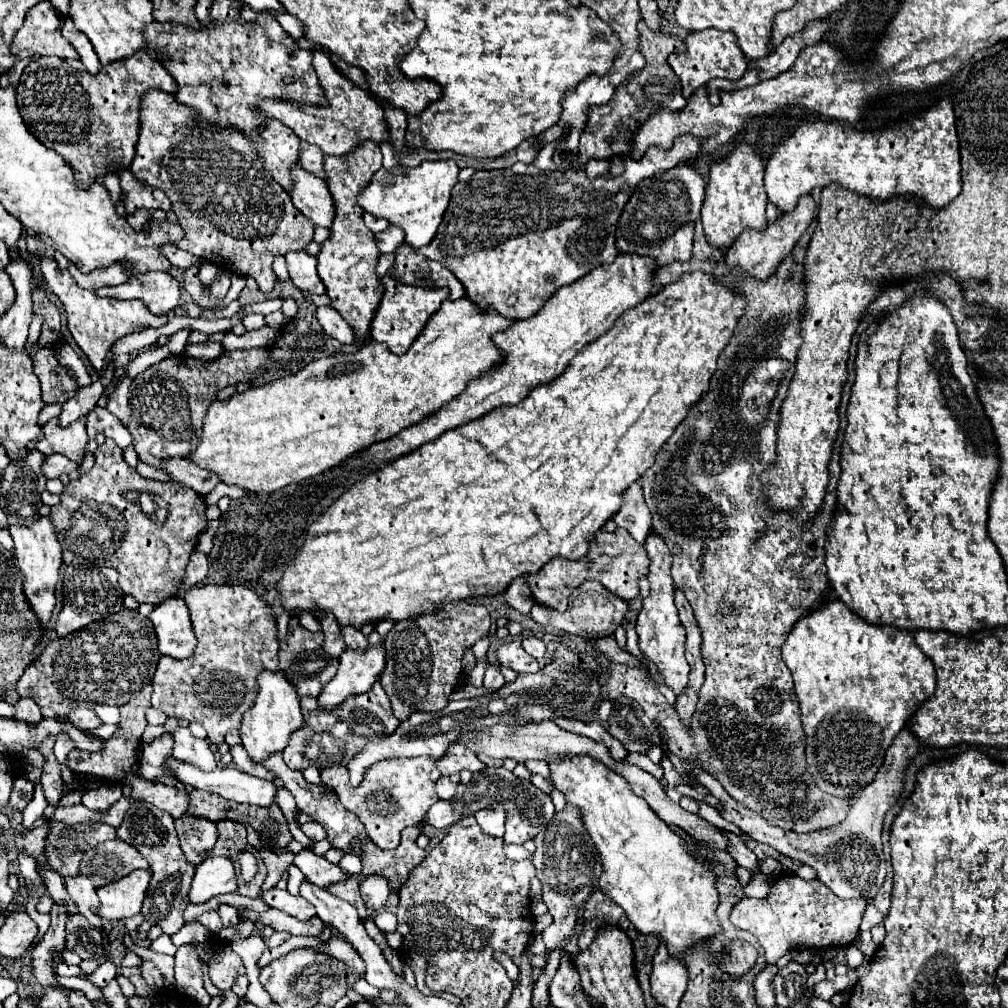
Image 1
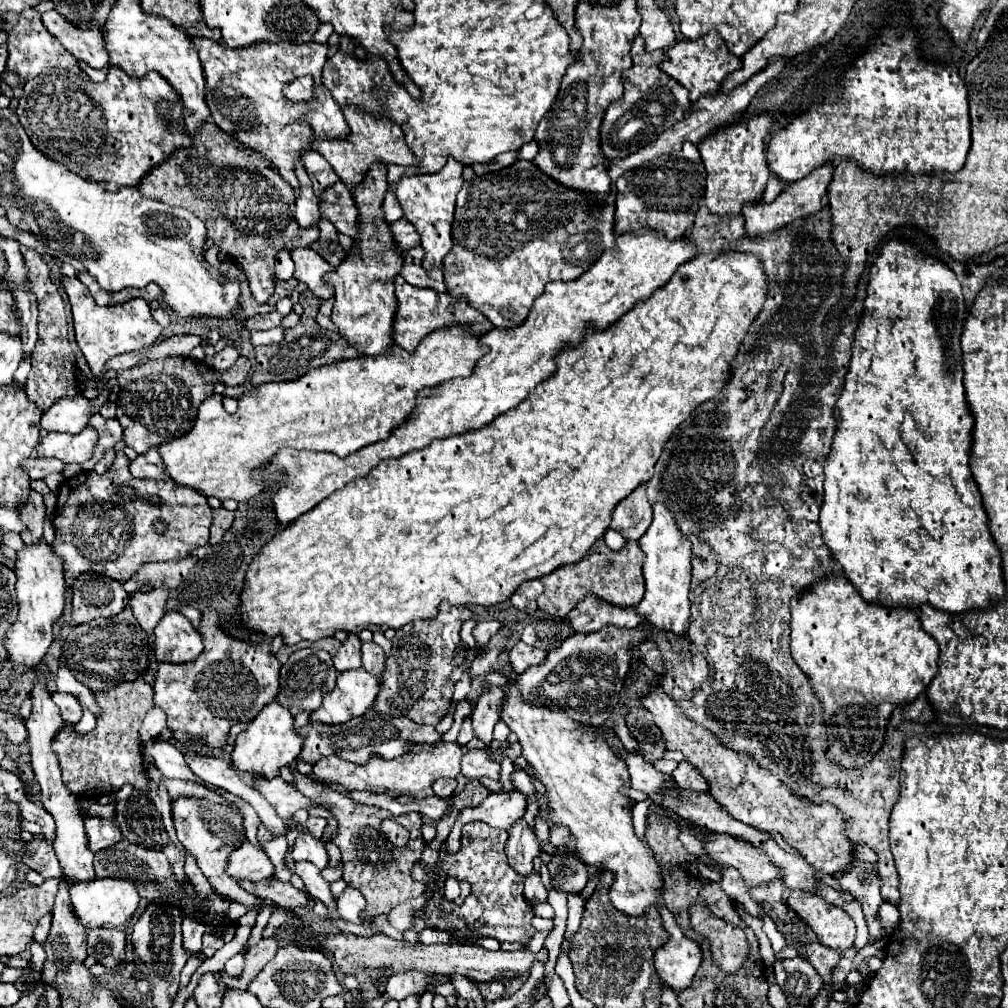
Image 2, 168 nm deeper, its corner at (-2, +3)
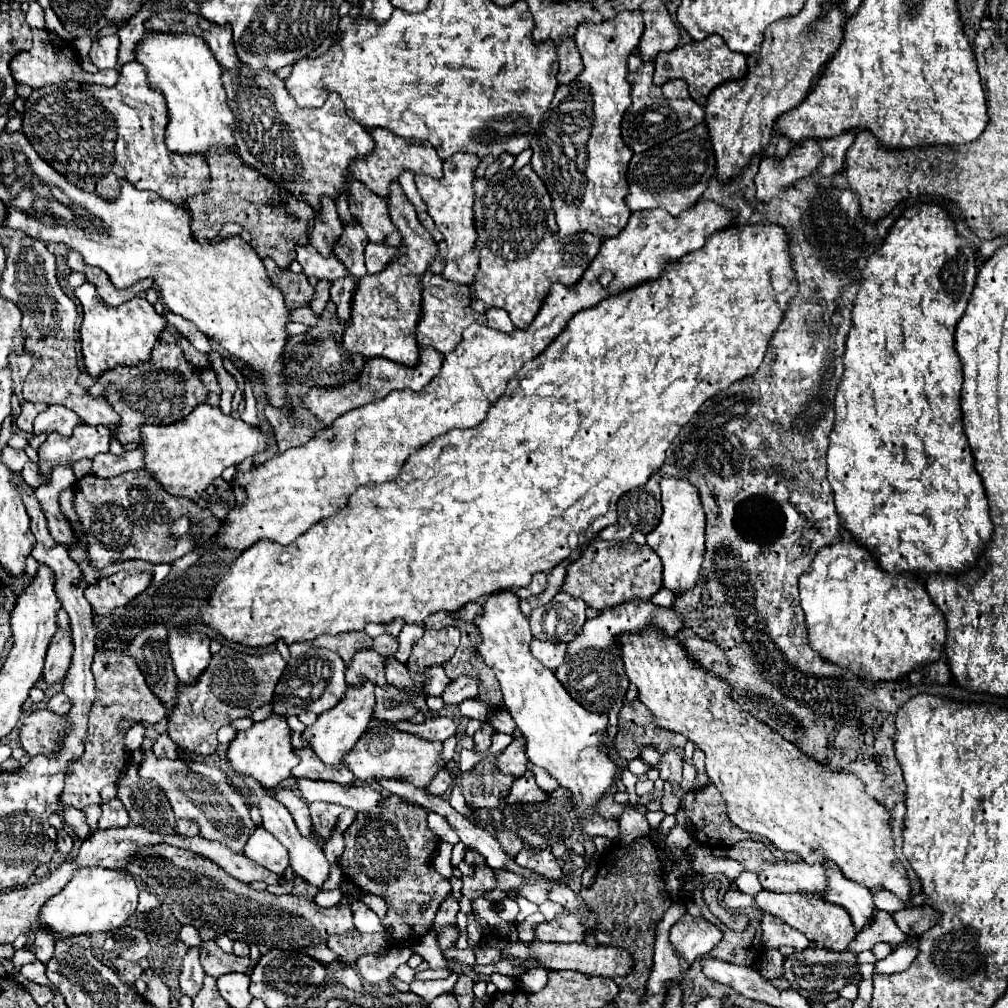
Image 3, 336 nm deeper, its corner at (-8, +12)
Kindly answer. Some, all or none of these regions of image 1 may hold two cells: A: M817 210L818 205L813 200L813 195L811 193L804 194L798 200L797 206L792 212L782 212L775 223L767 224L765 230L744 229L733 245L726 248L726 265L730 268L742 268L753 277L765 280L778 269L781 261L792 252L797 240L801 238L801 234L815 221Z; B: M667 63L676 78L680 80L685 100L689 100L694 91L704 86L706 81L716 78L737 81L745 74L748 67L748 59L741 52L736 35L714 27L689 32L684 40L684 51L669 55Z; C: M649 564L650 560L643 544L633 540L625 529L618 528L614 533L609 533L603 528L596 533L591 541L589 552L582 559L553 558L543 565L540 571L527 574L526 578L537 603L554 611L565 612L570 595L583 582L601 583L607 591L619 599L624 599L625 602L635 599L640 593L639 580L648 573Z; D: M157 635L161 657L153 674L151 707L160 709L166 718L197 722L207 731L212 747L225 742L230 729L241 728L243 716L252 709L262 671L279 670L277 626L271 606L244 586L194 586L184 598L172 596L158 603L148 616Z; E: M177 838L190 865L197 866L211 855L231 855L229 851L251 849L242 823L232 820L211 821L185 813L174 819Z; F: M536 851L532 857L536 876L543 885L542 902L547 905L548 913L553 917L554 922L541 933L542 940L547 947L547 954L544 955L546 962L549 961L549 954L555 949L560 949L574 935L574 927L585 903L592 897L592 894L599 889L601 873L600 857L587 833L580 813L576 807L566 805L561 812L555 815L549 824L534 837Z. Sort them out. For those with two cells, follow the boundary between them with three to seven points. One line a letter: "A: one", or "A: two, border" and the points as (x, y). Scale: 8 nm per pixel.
A: one
B: one
C: one
D: two, border (184, 598), (196, 637), (196, 646), (187, 658), (174, 658), (165, 654), (162, 656)
E: two, border (217, 822), (218, 835), (211, 851)
F: one

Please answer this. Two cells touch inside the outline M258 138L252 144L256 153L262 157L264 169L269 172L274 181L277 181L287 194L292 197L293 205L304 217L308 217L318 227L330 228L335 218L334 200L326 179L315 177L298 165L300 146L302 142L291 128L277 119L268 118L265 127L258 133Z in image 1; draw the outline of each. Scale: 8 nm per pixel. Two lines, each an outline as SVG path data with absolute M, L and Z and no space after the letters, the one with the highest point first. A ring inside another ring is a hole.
M268 118L258 136L252 144L256 153L262 157L264 169L290 194L294 187L290 174L298 164L302 142L291 128L272 118Z
M298 164L293 167L290 177L294 182L290 190L294 207L316 226L330 228L336 210L326 179L315 177Z

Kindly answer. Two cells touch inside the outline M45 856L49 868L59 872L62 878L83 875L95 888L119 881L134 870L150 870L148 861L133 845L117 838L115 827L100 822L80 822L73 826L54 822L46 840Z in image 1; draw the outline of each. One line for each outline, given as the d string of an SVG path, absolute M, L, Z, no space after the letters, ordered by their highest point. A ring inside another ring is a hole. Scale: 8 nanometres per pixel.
M54 822L46 840L45 856L49 868L59 872L62 878L80 875L79 867L84 854L97 845L117 838L116 828L100 822L80 822L73 826Z
M115 838L88 850L82 857L79 873L98 888L119 881L138 869L150 870L148 861L133 845Z

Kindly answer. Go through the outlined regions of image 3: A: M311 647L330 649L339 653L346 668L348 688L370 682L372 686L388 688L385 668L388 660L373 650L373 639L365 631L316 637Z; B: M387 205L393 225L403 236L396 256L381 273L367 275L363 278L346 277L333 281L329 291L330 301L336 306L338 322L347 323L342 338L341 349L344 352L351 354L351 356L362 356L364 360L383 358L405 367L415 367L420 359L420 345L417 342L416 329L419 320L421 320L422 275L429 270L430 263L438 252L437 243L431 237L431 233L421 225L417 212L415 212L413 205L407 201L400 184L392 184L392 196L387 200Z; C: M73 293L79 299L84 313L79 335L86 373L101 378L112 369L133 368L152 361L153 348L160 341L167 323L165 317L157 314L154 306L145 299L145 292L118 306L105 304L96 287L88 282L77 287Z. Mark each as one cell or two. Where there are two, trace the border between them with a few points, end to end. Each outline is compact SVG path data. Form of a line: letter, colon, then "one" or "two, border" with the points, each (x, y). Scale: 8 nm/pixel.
A: two, border (372, 648), (359, 651), (352, 658), (347, 668)
B: two, border (358, 278), (352, 300), (347, 322)
C: one

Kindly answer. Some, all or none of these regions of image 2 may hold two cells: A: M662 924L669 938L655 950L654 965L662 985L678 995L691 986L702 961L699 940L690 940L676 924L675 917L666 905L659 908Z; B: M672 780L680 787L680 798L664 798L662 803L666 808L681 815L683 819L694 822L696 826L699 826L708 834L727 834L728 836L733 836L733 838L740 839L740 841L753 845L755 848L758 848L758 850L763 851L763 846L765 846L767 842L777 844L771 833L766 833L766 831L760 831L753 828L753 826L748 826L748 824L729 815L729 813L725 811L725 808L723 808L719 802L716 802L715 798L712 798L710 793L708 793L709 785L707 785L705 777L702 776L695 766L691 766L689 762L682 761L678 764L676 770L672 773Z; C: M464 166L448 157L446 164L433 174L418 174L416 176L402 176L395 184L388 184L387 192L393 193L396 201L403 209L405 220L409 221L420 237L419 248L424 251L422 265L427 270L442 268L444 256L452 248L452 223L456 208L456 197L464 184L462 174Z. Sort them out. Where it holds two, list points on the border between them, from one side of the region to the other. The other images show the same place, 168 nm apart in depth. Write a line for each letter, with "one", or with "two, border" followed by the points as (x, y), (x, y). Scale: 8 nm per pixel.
A: one
B: two, border (680, 789), (690, 790), (697, 794), (707, 793)
C: one

